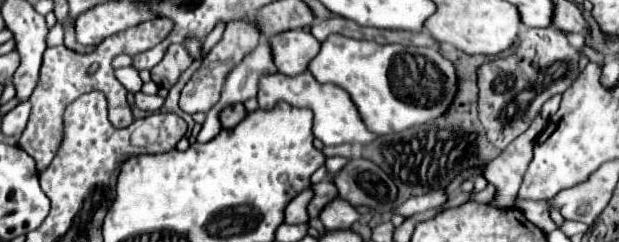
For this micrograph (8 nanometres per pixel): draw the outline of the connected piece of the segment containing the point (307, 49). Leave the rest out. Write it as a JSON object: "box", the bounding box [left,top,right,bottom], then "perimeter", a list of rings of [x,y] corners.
{"box":[271,30,319,74],"perimeter":[[[289,30],[271,38],[273,62],[281,74],[303,74],[319,52],[319,42],[307,30]]]}

